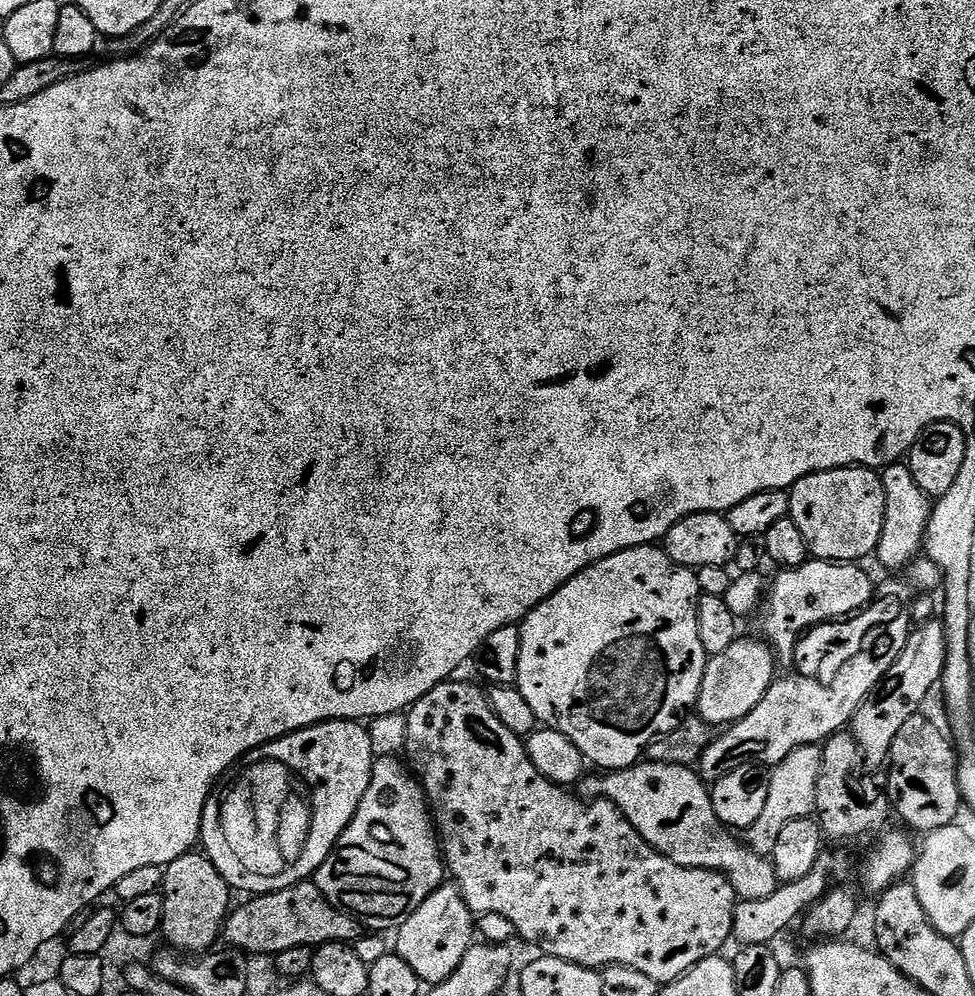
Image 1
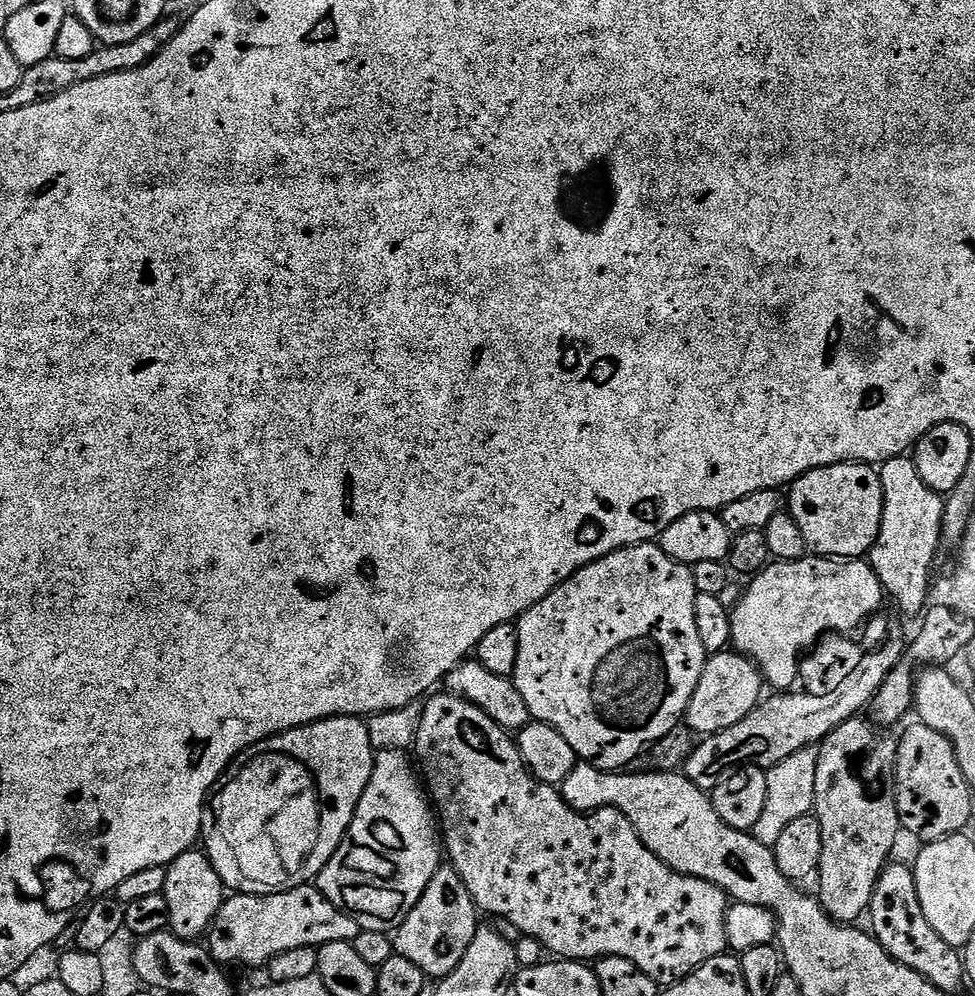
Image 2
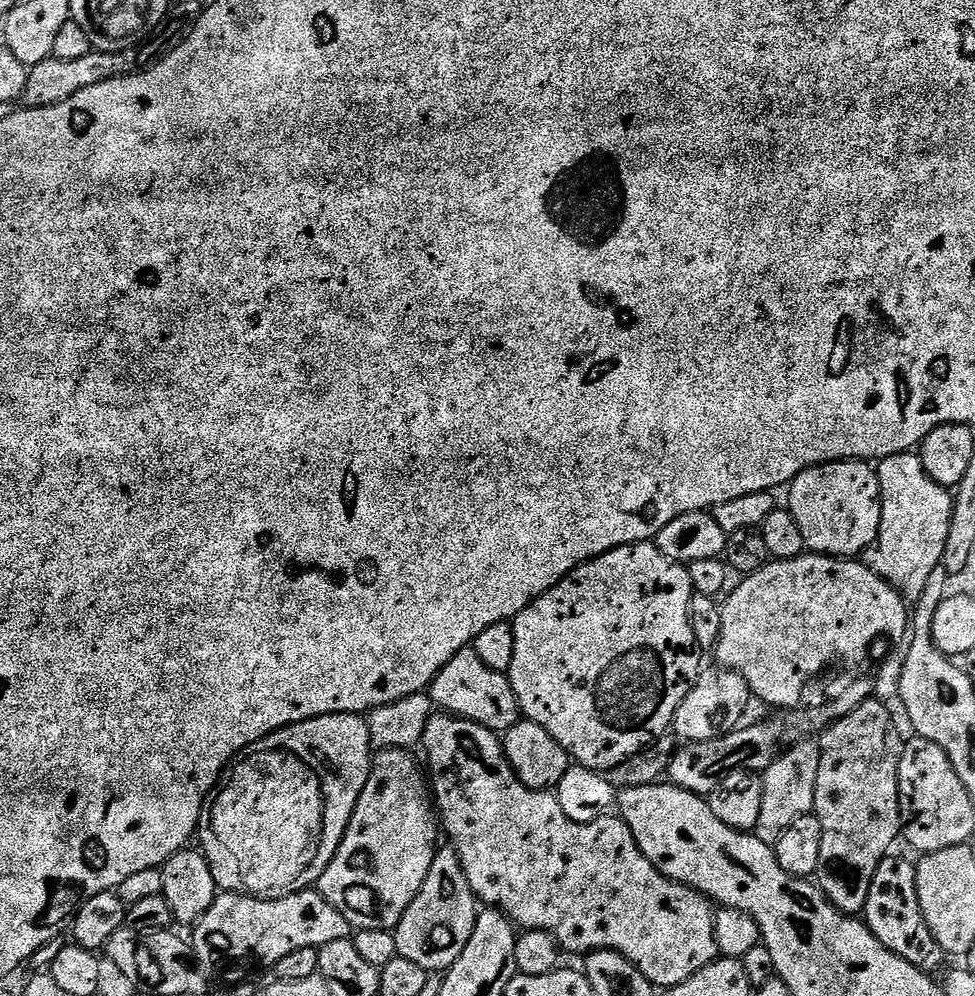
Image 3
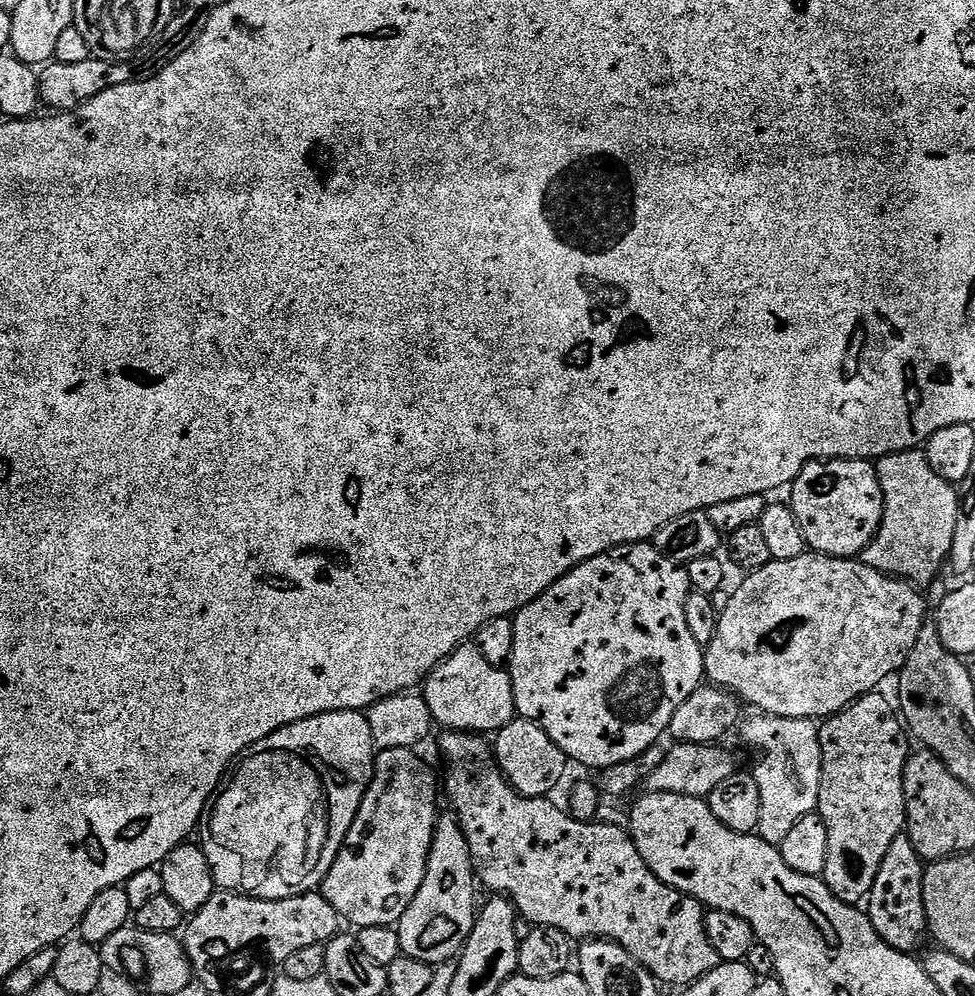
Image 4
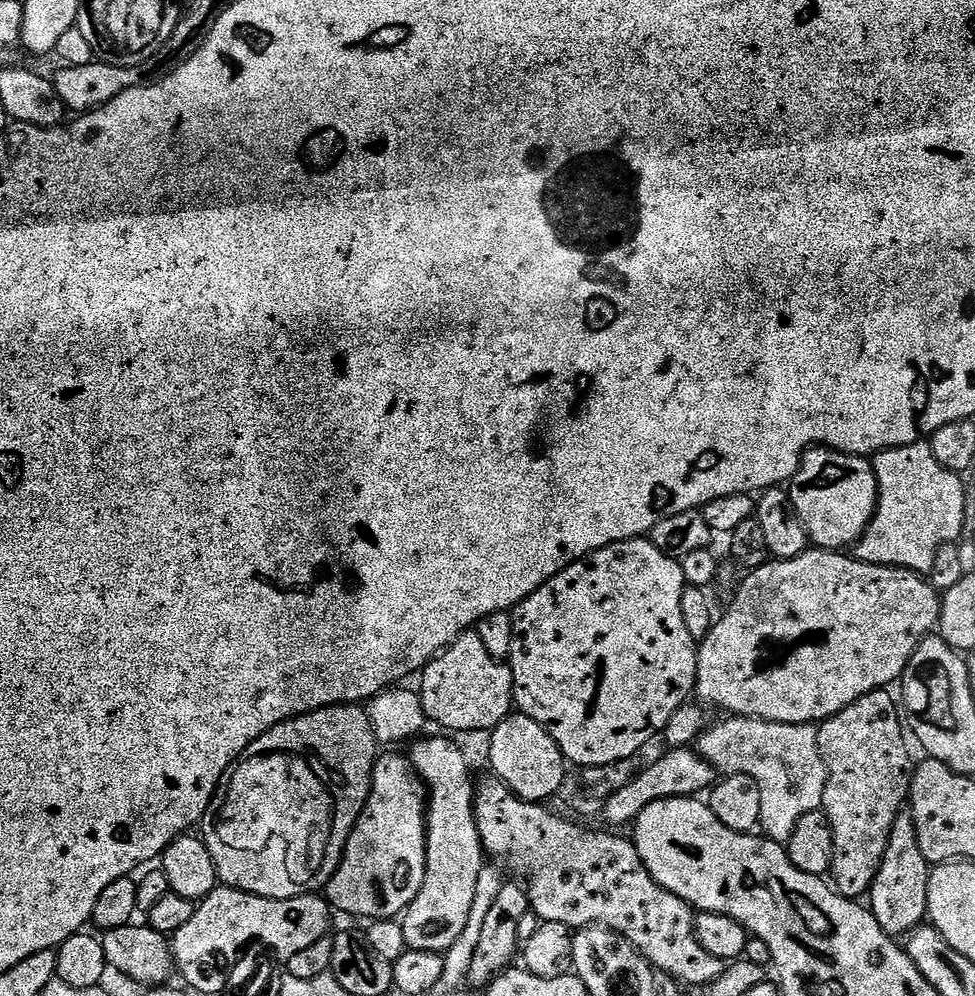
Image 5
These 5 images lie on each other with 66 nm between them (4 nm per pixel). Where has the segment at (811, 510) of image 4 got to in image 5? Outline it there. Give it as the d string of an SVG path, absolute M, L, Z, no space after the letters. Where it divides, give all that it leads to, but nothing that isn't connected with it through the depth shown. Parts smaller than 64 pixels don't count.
M813 446L804 453L800 460L800 469L793 474L786 491L796 511L796 517L802 522L809 541L815 547L825 550L848 550L861 540L868 523L876 512L878 486L872 469L871 459L863 456L850 456L847 452L838 452L834 448Z

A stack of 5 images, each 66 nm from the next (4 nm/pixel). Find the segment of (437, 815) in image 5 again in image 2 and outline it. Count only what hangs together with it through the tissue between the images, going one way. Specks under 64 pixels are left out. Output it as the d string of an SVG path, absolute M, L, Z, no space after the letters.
M442 866L430 878L430 886L422 894L422 898L410 910L406 922L394 933L394 952L402 958L410 958L414 966L424 971L425 977L443 978L451 974L454 966L462 962L462 954L474 942L478 927L478 909L470 898L470 890L462 882L462 878L451 866Z

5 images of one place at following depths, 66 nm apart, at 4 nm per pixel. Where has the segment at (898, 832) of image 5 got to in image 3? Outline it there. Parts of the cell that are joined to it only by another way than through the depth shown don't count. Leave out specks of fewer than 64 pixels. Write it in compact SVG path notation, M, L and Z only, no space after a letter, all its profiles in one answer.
M895 854L884 857L884 861L874 870L874 882L870 882L870 894L862 919L868 929L898 958L910 962L921 972L936 974L946 961L942 946L932 937L922 906L918 902L918 882L916 881L916 864L913 861L899 860Z

